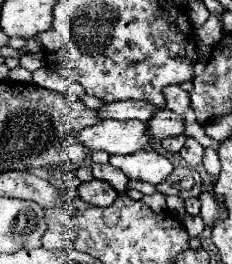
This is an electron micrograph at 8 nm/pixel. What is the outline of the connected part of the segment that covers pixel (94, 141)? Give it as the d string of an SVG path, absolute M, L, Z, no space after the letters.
M100 120L78 132L78 142L88 150L104 150L108 154L130 154L136 150L152 150L146 124L140 120Z

